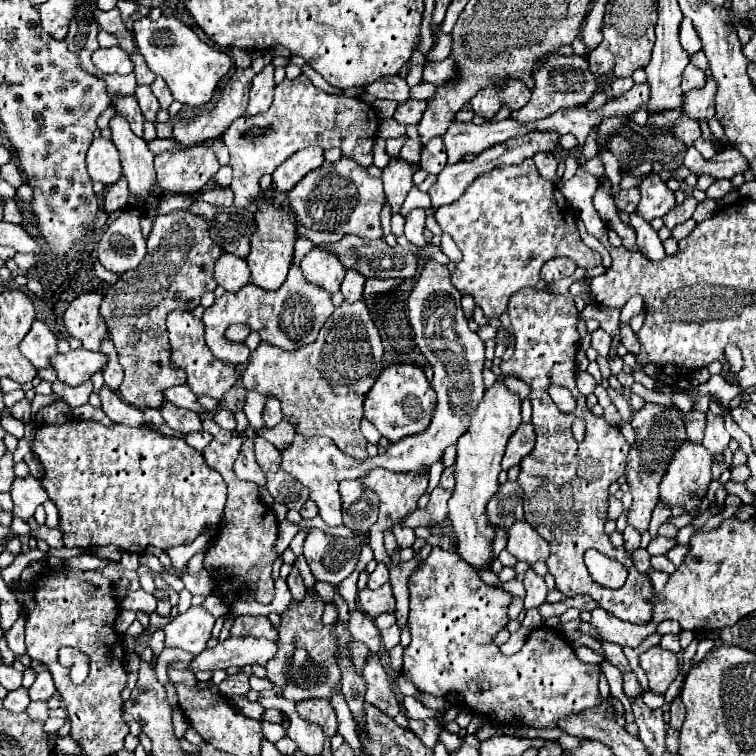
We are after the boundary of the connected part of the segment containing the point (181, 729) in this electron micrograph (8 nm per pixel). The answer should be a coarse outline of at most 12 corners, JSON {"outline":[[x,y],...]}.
{"outline":[[182,710],[172,711],[174,733],[177,739],[184,738],[190,727]]}

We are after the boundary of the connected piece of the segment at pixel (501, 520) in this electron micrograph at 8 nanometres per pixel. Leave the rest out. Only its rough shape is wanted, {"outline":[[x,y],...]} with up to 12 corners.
{"outline":[[506,481],[488,501],[488,521],[508,531],[524,519],[518,481]]}

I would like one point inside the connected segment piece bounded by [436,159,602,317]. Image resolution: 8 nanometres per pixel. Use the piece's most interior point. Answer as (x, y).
(509, 222)

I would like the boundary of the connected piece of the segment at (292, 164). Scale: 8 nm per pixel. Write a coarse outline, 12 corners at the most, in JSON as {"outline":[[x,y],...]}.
{"outline":[[308,147],[272,173],[276,191],[288,193],[324,163],[320,147]]}

